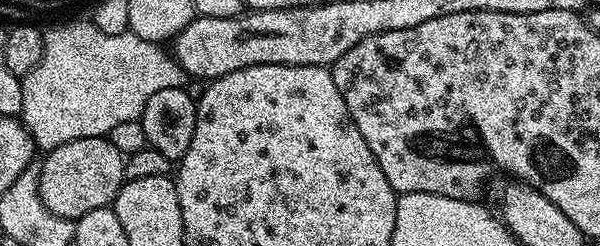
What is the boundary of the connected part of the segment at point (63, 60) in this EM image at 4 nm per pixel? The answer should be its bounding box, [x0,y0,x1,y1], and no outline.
[21,21,188,151]

